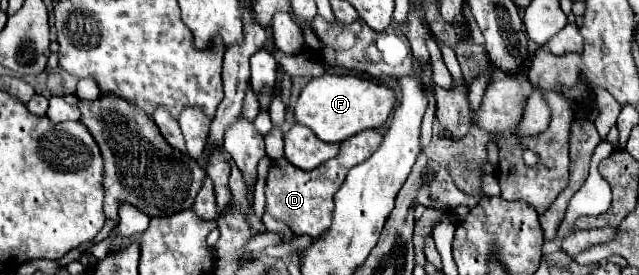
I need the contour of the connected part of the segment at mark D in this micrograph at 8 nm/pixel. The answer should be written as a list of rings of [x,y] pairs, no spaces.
[[[362,130],[356,136],[348,138],[340,144],[340,152],[322,166],[314,170],[298,170],[286,158],[274,160],[266,178],[266,210],[282,220],[294,234],[308,234],[312,238],[320,236],[332,222],[332,196],[342,186],[348,170],[362,160],[366,160],[382,142],[382,134],[378,130]]]

